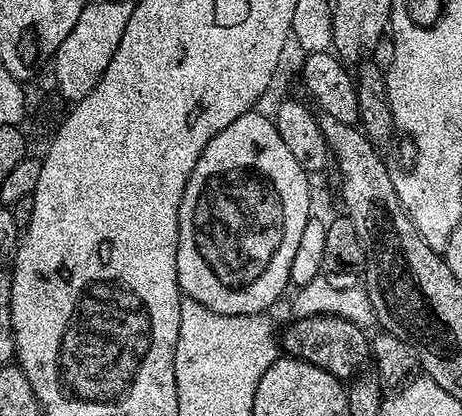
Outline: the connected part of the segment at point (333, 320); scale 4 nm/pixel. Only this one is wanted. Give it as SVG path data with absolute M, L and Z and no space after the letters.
M314 316L299 318L280 336L283 351L294 358L320 367L329 374L336 375L340 380L351 379L362 367L361 364L369 357L369 337L363 327L354 325L351 321L338 316Z

